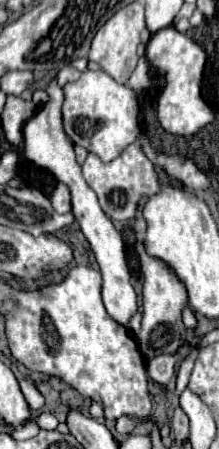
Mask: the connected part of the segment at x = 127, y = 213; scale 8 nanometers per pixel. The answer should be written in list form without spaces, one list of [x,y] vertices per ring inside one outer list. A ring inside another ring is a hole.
[[[138,143],[128,145],[114,161],[106,163],[106,165],[94,153],[88,153],[88,157],[82,165],[82,173],[84,173],[84,179],[86,179],[88,187],[98,195],[102,211],[110,219],[132,219],[136,215],[138,201],[144,195],[150,197],[150,195],[158,193],[158,179],[156,179],[158,175],[154,171],[154,165],[142,153]]]

